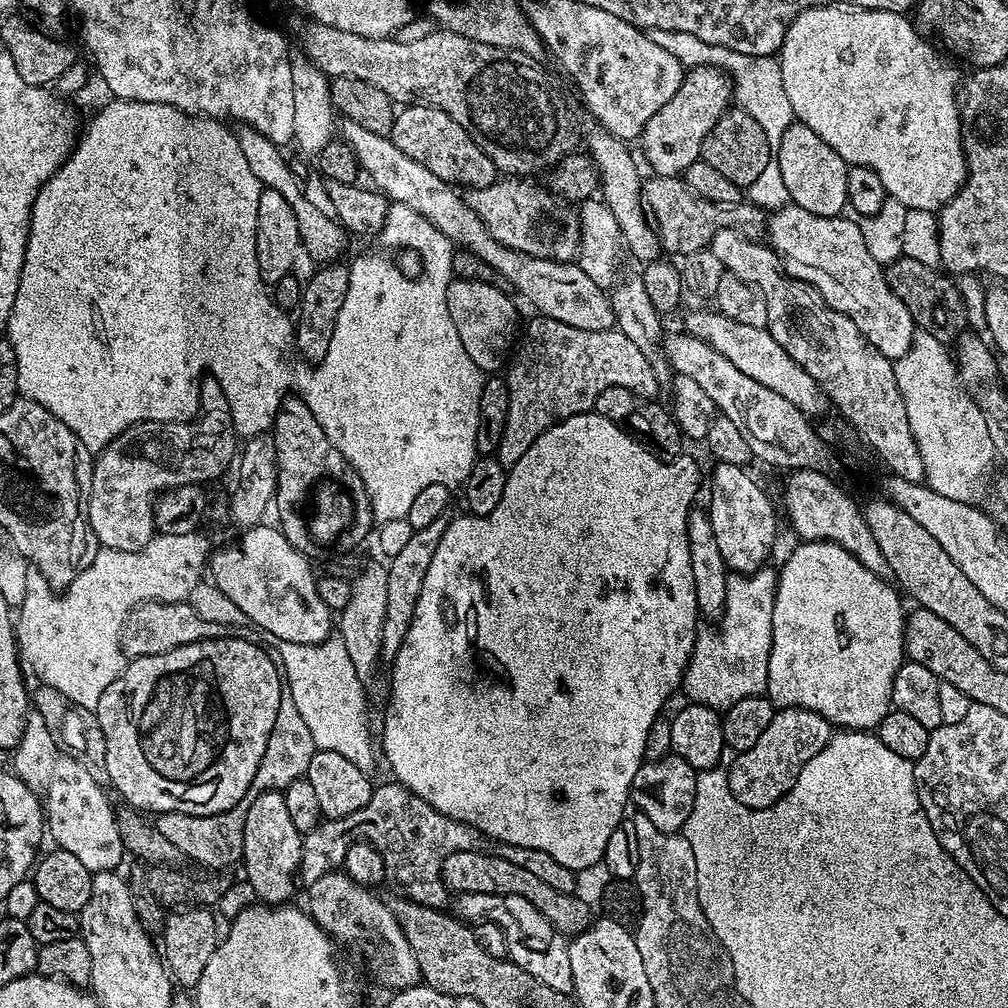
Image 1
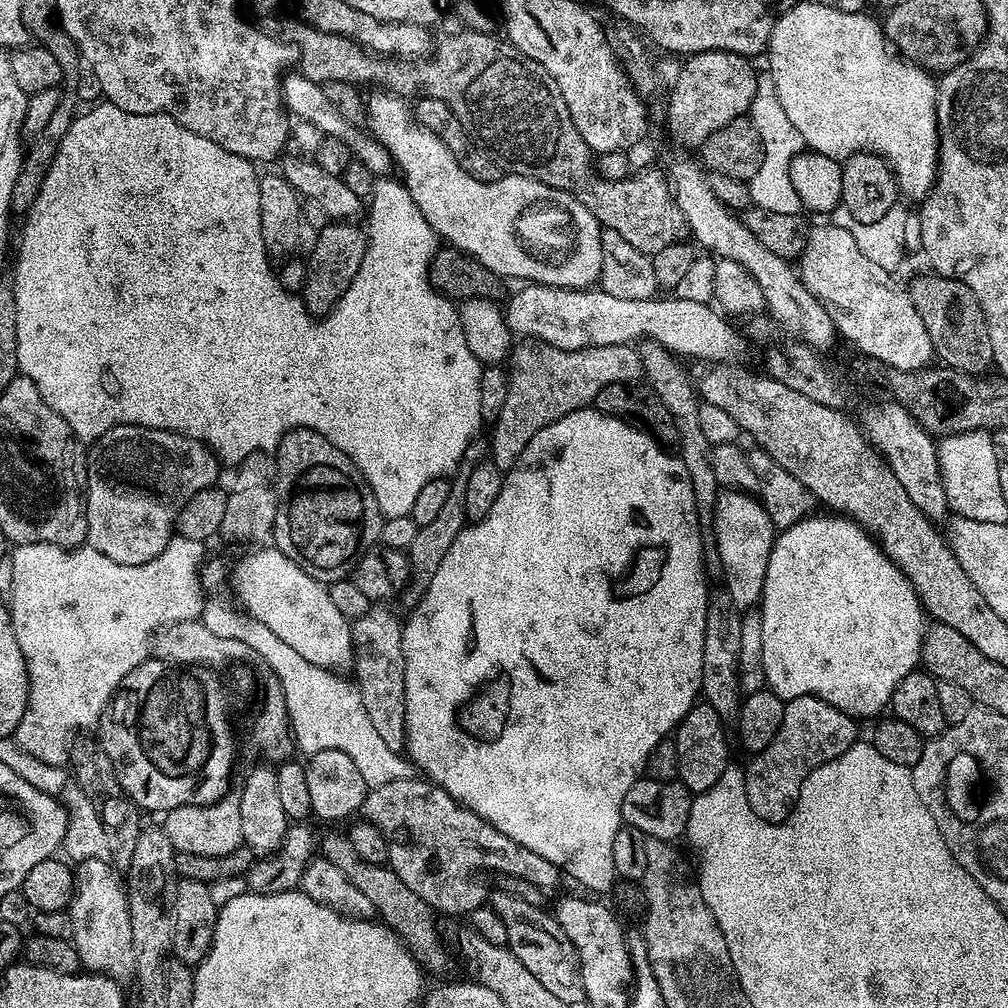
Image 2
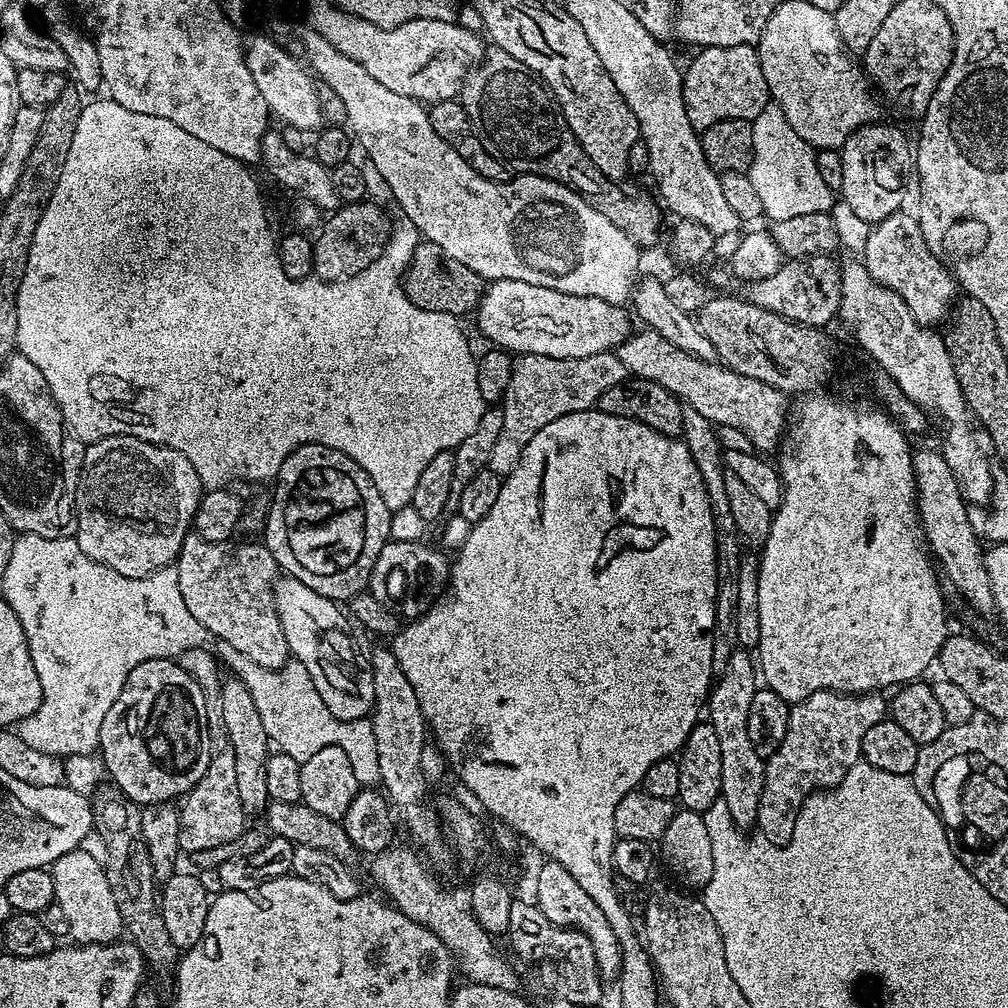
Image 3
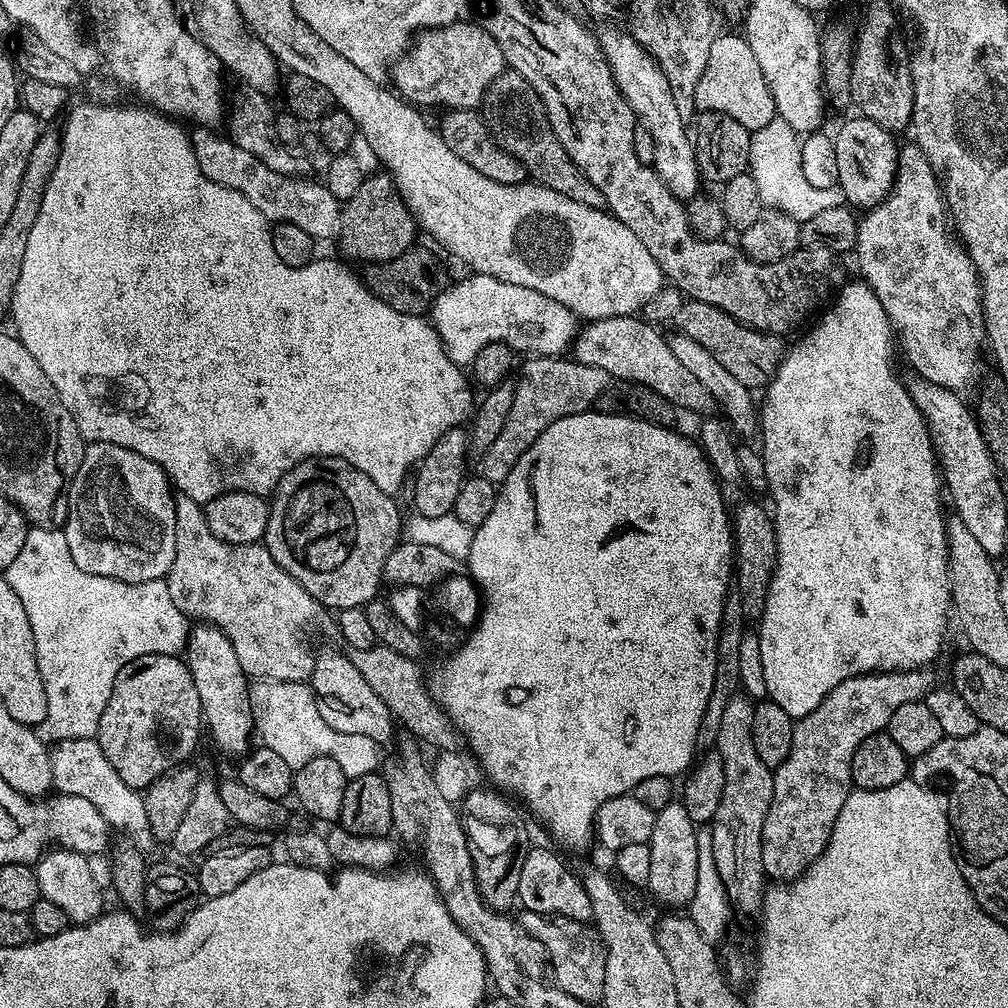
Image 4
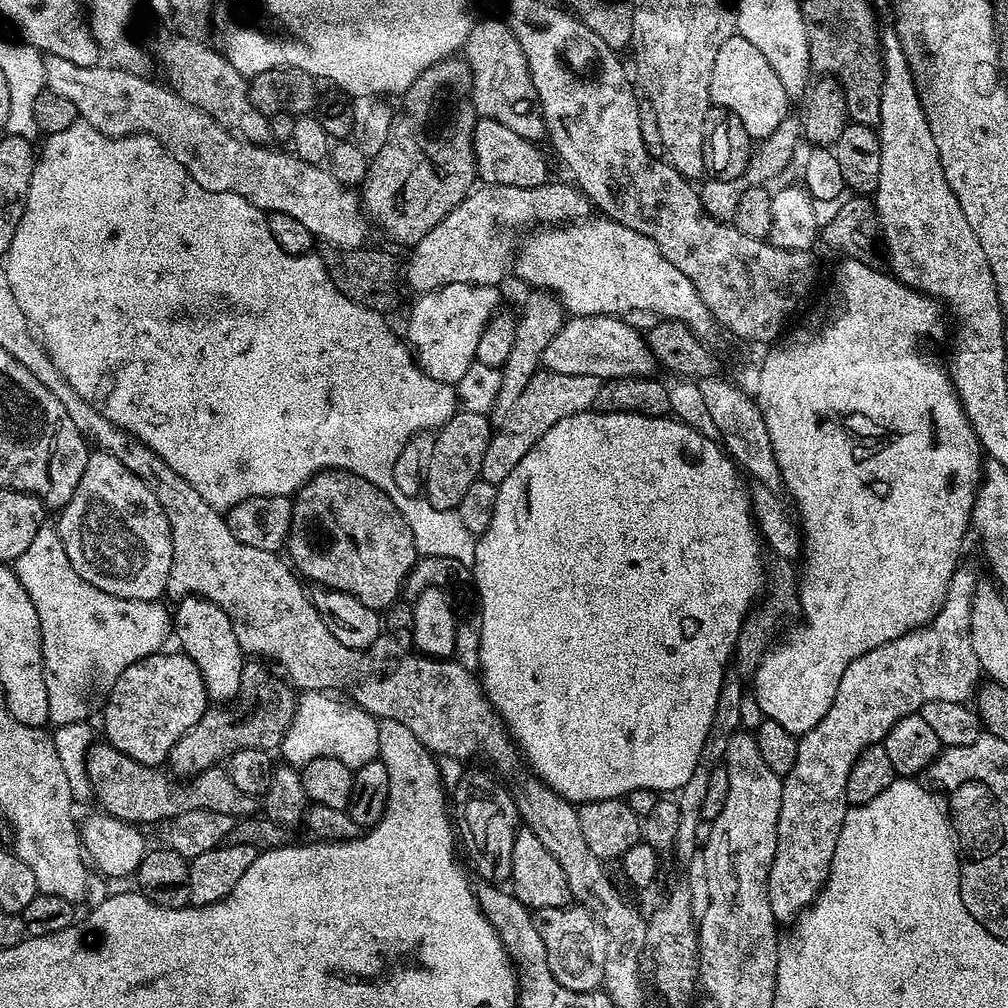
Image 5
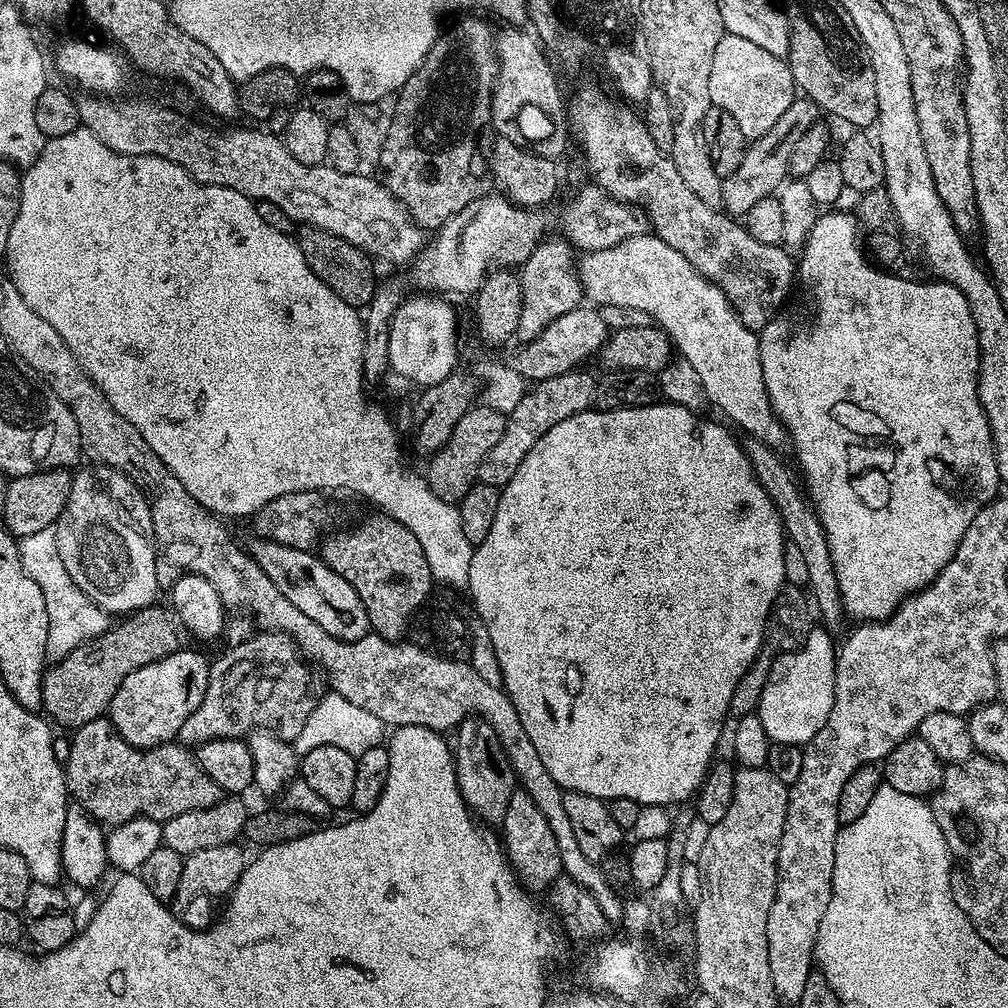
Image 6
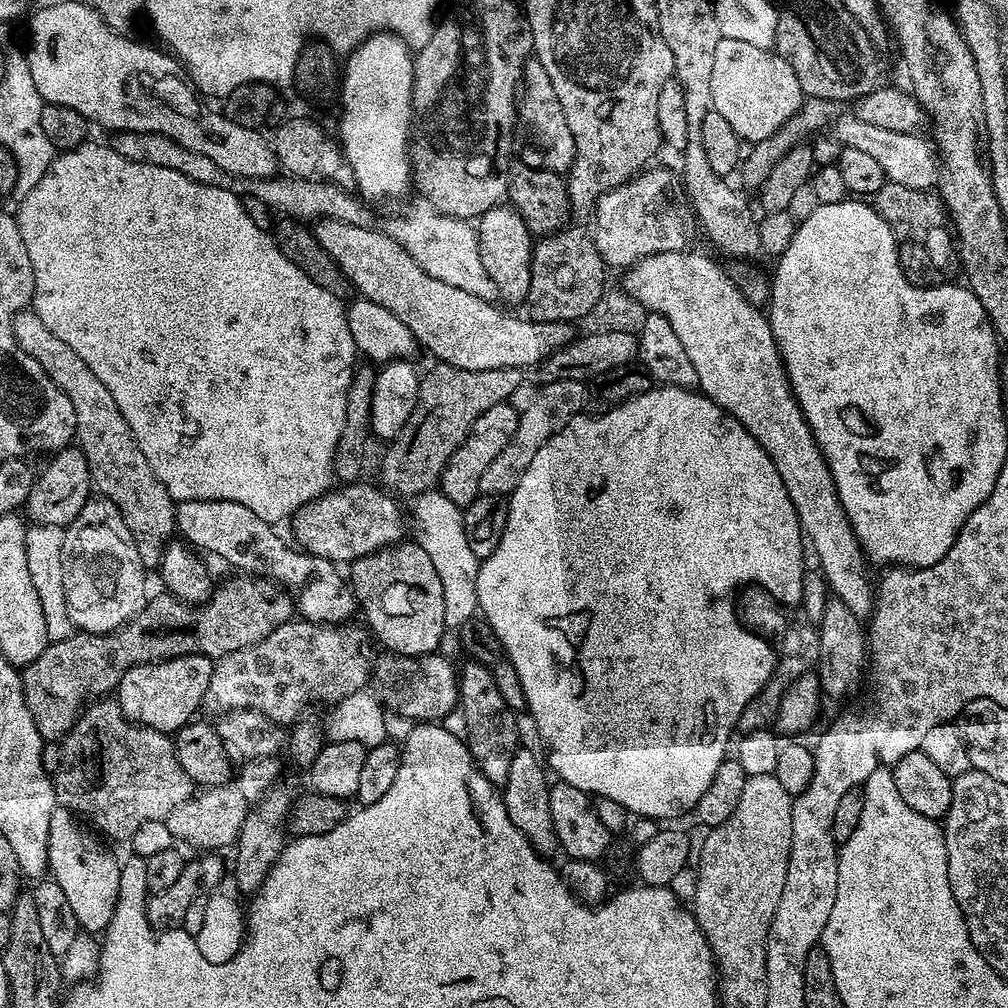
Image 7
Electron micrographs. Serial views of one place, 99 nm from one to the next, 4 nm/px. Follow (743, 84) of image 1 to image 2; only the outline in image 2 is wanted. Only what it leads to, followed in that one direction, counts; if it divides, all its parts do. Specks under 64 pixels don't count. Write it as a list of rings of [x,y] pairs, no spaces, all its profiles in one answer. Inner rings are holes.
[[[764,74],[757,79],[754,102],[748,108],[747,119],[751,120],[754,130],[758,130],[764,155],[758,166],[758,174],[747,181],[752,204],[762,210],[774,210],[774,214],[799,213],[802,205],[790,182],[790,162],[799,152],[805,151],[806,145],[798,130],[794,130],[794,122],[790,122],[786,110],[782,110],[782,102],[778,102],[778,90],[774,90],[771,75]]]

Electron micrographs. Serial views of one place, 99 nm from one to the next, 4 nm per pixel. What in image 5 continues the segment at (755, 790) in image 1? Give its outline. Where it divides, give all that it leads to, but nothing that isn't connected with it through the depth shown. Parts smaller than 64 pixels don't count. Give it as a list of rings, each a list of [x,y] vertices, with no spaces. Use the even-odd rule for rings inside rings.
[[[967,566],[957,568],[948,587],[944,607],[932,621],[907,632],[905,636],[899,636],[894,642],[886,642],[886,646],[878,646],[862,654],[862,658],[854,658],[854,662],[846,666],[842,682],[838,682],[838,694],[834,694],[834,702],[830,710],[826,710],[826,718],[822,718],[822,722],[818,722],[814,730],[799,737],[798,758],[794,758],[790,774],[782,777],[784,785],[782,810],[778,814],[778,842],[768,879],[768,897],[777,921],[795,921],[808,905],[816,901],[824,883],[828,881],[828,871],[832,865],[834,850],[838,846],[838,834],[844,825],[844,813],[849,807],[846,778],[858,754],[862,754],[862,750],[869,744],[881,743],[894,722],[898,722],[903,716],[919,713],[920,708],[926,706],[926,702],[941,700],[962,704],[971,701],[979,689],[982,673],[978,654],[974,654],[974,646],[970,642],[970,610],[977,583],[978,577]]]

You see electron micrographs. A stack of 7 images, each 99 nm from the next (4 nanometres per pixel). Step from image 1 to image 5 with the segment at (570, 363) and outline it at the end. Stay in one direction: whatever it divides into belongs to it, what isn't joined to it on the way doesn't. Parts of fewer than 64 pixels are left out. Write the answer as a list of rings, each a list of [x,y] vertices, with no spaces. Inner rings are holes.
[[[541,370],[526,382],[526,390],[518,398],[514,410],[504,419],[504,423],[493,431],[490,446],[486,446],[486,454],[482,454],[482,470],[480,479],[499,485],[510,475],[510,470],[530,454],[534,442],[542,438],[562,418],[577,416],[593,407],[598,398],[598,390],[602,381],[590,374],[554,374]]]

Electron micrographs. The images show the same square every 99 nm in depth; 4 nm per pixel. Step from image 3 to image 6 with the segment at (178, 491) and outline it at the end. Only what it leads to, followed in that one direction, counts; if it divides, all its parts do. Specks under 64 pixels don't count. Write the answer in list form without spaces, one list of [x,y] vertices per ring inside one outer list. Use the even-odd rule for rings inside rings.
[[[103,466],[87,467],[82,469],[80,473],[77,471],[73,475],[70,498],[66,498],[66,506],[54,525],[56,537],[58,538],[58,554],[62,554],[62,566],[66,566],[66,574],[70,574],[70,578],[74,578],[74,586],[78,586],[78,590],[82,590],[82,594],[89,596],[105,612],[109,614],[115,614],[115,612],[124,612],[120,614],[139,612],[141,608],[149,607],[155,601],[152,599],[155,598],[156,592],[159,593],[161,591],[158,574],[156,573],[156,546],[152,539],[152,509],[150,501],[147,495],[136,487],[135,482],[129,476],[124,476],[120,472],[115,472],[112,468]]]

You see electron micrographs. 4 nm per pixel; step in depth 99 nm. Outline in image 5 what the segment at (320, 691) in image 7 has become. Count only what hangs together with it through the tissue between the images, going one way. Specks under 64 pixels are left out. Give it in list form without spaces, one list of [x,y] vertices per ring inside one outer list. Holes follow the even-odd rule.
[[[249,659],[242,670],[242,682],[235,698],[219,706],[209,706],[202,718],[198,718],[198,722],[194,722],[194,726],[174,742],[166,761],[171,775],[176,778],[194,777],[199,772],[223,765],[238,750],[279,749],[294,718],[297,699],[292,685],[267,663]]]

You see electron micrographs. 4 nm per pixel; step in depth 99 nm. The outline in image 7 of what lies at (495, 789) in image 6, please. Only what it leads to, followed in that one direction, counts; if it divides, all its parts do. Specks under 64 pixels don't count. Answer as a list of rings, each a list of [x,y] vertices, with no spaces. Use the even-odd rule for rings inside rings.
[[[471,658],[463,662],[465,664],[458,668],[458,704],[466,720],[464,740],[478,770],[482,770],[490,783],[502,786],[506,782],[506,774],[510,774],[510,762],[514,762],[514,754],[521,743],[520,728],[516,725],[518,716],[506,706],[487,663]]]

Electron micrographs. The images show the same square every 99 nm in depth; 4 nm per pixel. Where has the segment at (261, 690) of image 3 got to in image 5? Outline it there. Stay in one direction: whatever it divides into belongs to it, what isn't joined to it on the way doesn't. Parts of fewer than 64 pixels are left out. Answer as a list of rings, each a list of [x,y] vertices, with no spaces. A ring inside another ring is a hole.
[[[327,691],[322,692],[304,692],[296,701],[294,718],[284,735],[284,741],[280,743],[278,752],[282,754],[283,763],[293,766],[303,766],[314,762],[314,758],[338,758],[347,768],[353,770],[366,766],[366,762],[377,759],[380,751],[378,750],[378,720],[377,717],[371,716],[369,712],[362,711],[359,706],[351,706],[343,702],[339,704],[335,700],[335,695]]]

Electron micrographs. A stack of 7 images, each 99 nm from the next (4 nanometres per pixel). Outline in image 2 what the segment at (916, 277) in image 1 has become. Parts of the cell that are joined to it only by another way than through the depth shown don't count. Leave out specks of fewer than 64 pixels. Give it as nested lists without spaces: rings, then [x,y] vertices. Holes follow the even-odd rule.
[[[927,274],[920,276],[911,285],[907,285],[908,296],[914,302],[914,310],[918,310],[918,318],[922,318],[922,326],[926,326],[926,334],[930,334],[932,351],[941,365],[964,372],[967,376],[979,376],[993,367],[990,350],[990,330],[986,326],[986,314],[982,314],[982,306],[978,306],[978,298],[974,298],[974,290],[957,280],[945,276]]]

